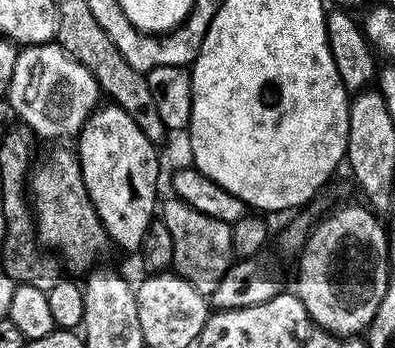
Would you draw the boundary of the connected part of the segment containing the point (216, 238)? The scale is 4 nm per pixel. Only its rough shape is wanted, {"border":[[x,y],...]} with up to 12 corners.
{"border":[[175,198],[159,219],[172,268],[210,294],[234,262],[232,225]]}

